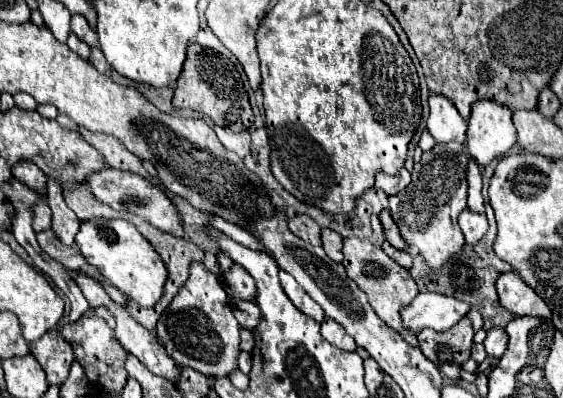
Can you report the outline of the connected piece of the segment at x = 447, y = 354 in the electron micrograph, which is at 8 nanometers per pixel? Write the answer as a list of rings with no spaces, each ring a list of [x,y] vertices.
[[[463,318],[459,324],[445,332],[433,332],[429,328],[417,334],[421,352],[437,366],[441,364],[465,364],[469,360],[471,344],[473,344],[473,328],[471,320]]]

